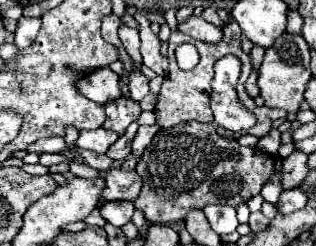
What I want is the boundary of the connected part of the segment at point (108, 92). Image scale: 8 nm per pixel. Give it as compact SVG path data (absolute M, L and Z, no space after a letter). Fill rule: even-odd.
M96 68L92 72L86 72L78 82L76 88L82 96L96 104L106 104L110 100L120 98L120 84L118 74L110 68Z

